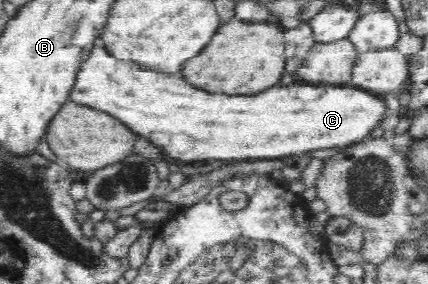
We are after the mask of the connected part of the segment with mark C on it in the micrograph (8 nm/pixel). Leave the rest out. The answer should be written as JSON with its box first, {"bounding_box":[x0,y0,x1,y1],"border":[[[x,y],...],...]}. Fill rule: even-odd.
{"bounding_box":[68,46,387,165],"border":[[[94,46],[82,60],[68,101],[86,107],[122,123],[137,137],[143,137],[158,147],[177,165],[198,164],[214,159],[258,160],[282,158],[291,153],[311,152],[317,149],[347,147],[369,137],[369,131],[379,125],[387,112],[385,100],[359,88],[319,87],[319,84],[279,85],[261,95],[211,95],[189,85],[180,74],[165,75],[149,71],[132,62],[121,63],[104,48]]]}

